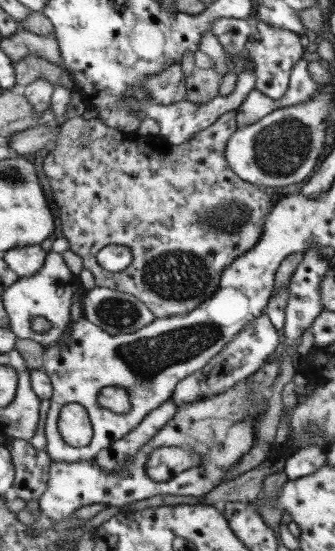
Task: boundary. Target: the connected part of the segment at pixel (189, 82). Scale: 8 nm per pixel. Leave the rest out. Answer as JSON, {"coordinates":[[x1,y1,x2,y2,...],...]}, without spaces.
{"coordinates":[[194,69,186,77,186,101,194,105,210,103,218,97,218,75,214,69]]}

